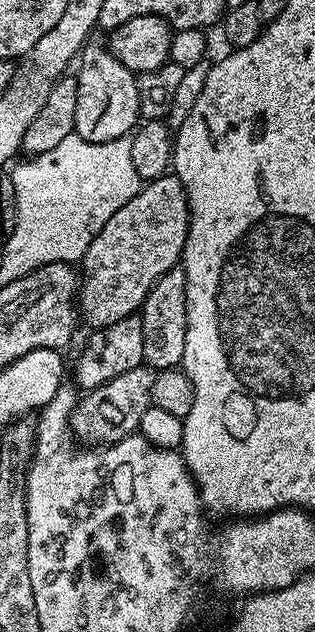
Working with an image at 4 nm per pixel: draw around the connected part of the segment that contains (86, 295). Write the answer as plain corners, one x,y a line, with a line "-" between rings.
166,175
148,182
103,223
79,262
80,320
96,331
134,316
153,284
180,262
188,230
189,200
177,176

